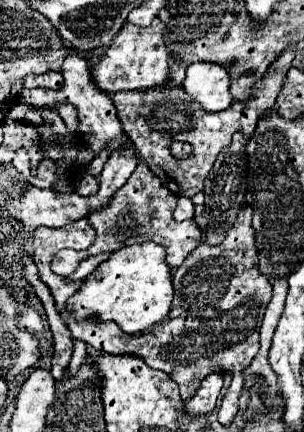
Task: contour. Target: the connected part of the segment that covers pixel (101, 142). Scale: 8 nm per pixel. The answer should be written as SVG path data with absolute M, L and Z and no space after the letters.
M68 48L68 56L62 64L62 76L64 76L62 90L54 92L54 90L44 90L44 88L36 88L36 90L24 88L20 92L20 102L32 104L32 106L52 106L56 102L72 102L78 108L80 132L84 134L84 138L86 138L88 146L94 150L94 154L100 154L102 150L110 150L110 154L112 154L112 152L120 152L124 146L128 146L130 140L126 138L126 134L116 118L116 110L114 110L114 104L110 102L110 96L94 86L86 60L72 48Z

